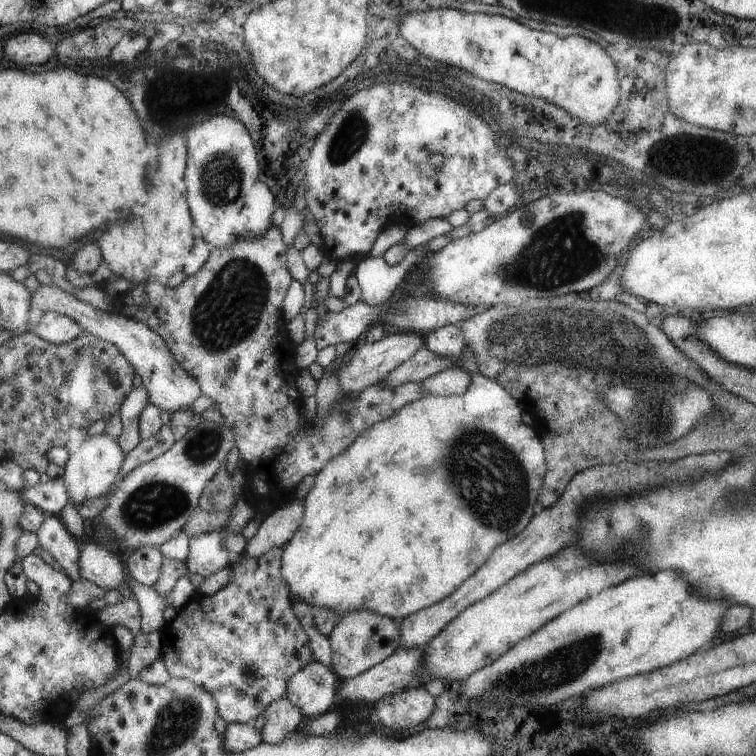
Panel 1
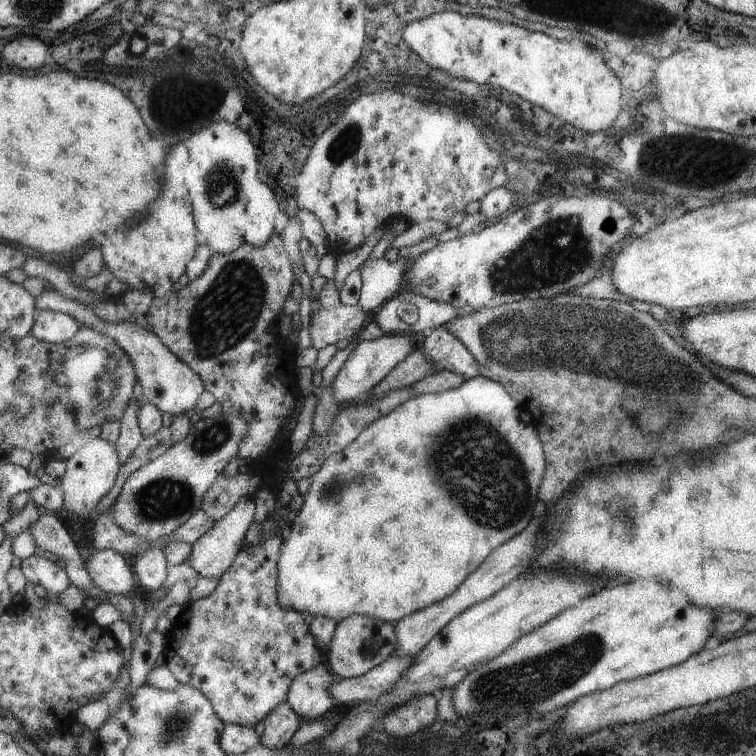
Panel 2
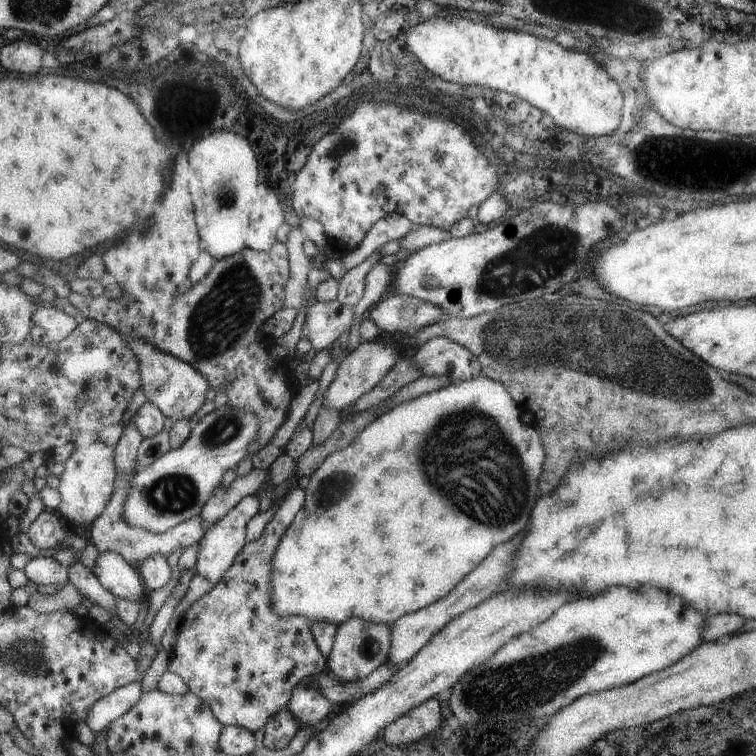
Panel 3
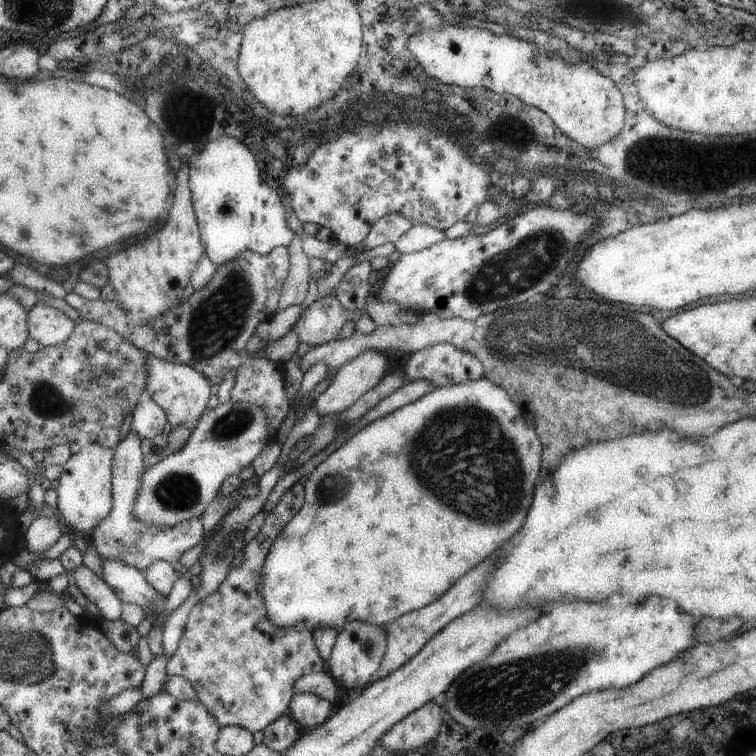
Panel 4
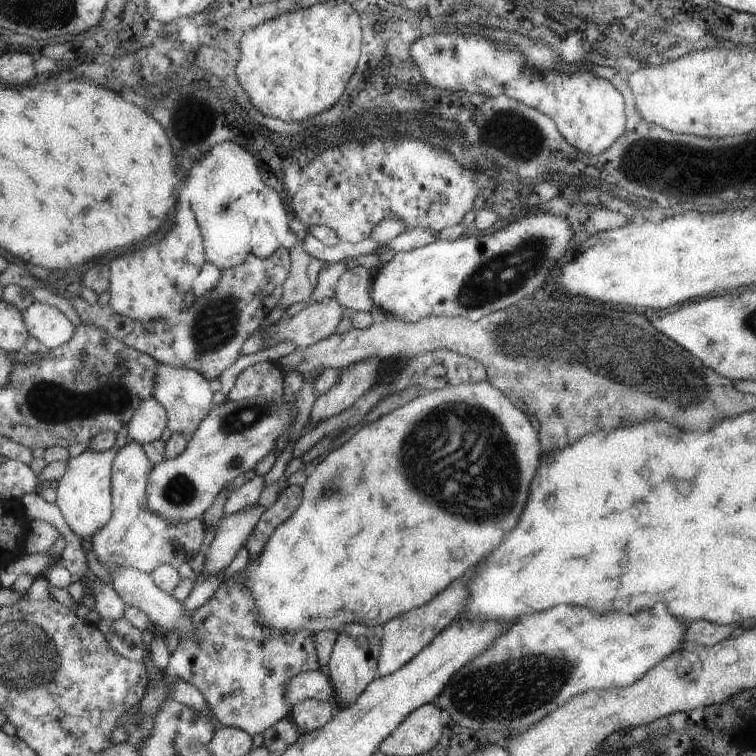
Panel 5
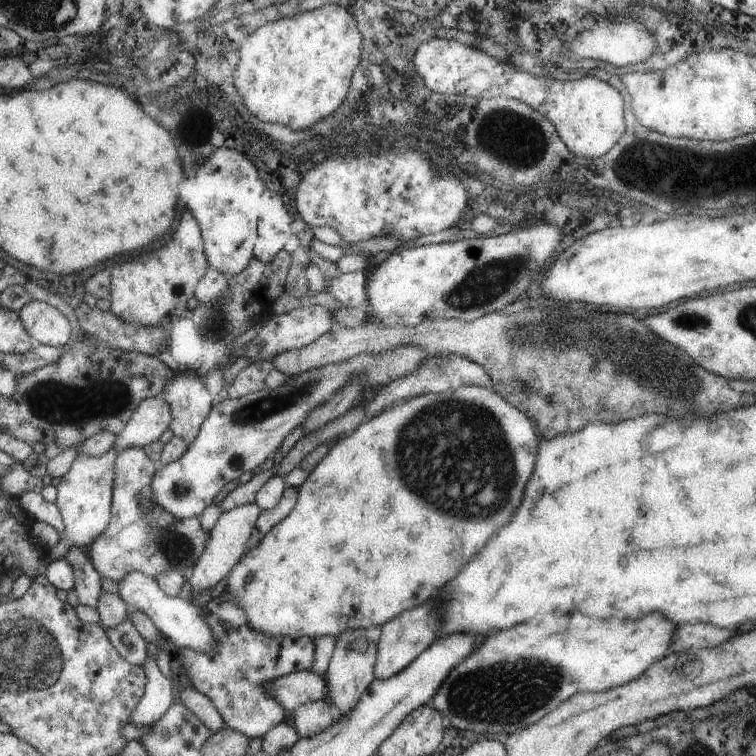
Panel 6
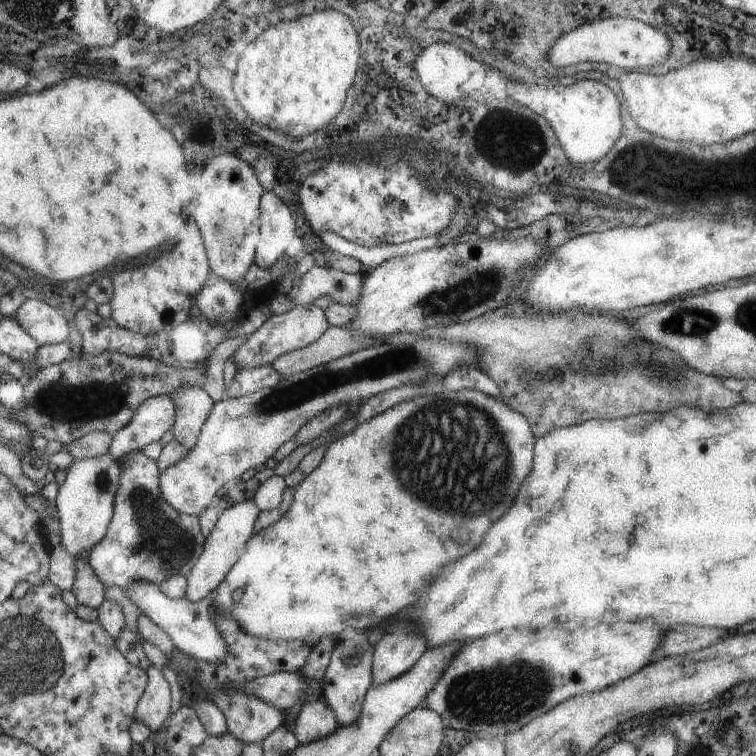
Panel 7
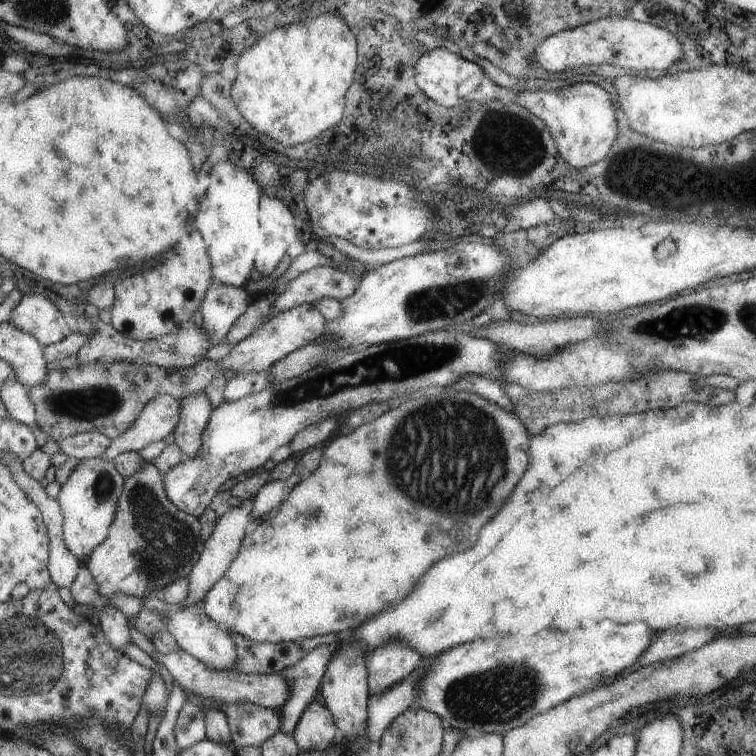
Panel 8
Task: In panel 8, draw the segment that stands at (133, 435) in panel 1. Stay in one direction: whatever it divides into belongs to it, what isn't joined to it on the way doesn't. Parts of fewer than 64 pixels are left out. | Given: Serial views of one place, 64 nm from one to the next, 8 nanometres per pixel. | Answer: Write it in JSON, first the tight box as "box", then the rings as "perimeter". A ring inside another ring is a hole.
{"box":[85,461,204,602],"perimeter":[[[146,461],[136,474],[126,478],[108,538],[85,559],[98,594],[108,602],[119,593],[135,597],[148,590],[160,594],[174,580],[188,579],[200,560],[204,548],[198,534],[200,520],[176,507],[168,497],[164,477]]]}

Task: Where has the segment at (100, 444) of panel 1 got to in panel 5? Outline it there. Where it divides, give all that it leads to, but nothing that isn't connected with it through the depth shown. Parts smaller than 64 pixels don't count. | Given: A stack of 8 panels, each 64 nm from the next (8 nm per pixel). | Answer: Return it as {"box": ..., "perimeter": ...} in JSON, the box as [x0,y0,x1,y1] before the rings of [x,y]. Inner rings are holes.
{"box":[55,446,118,540],"perimeter":[[[118,446],[105,451],[85,449],[79,456],[70,457],[62,479],[58,481],[55,504],[66,522],[81,540],[94,536],[114,516],[114,494],[111,485],[111,467],[114,466]]]}

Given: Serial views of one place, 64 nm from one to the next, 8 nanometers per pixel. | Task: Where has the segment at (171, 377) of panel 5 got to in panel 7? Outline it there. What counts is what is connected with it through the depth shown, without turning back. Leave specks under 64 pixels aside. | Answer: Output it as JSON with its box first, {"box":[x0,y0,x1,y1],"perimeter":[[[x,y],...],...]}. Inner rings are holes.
{"box":[171,387,214,450],"perimeter":[[[203,387],[178,388],[171,396],[176,402],[176,420],[172,426],[172,434],[186,450],[196,446],[200,432],[207,423],[210,410],[214,406],[212,398],[206,394]]]}

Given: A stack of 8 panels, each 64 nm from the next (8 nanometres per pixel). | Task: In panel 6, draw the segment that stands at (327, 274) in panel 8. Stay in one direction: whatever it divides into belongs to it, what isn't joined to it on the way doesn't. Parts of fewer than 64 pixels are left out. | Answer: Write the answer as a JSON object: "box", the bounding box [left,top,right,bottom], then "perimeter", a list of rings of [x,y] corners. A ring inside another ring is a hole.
{"box":[306,262,368,308],"perimeter":[[[310,262],[306,269],[308,279],[308,292],[306,297],[323,291],[326,286],[332,296],[342,302],[344,307],[368,308],[367,278],[368,270],[359,270],[353,273],[340,273],[334,279],[327,282],[320,268],[315,263]]]}

